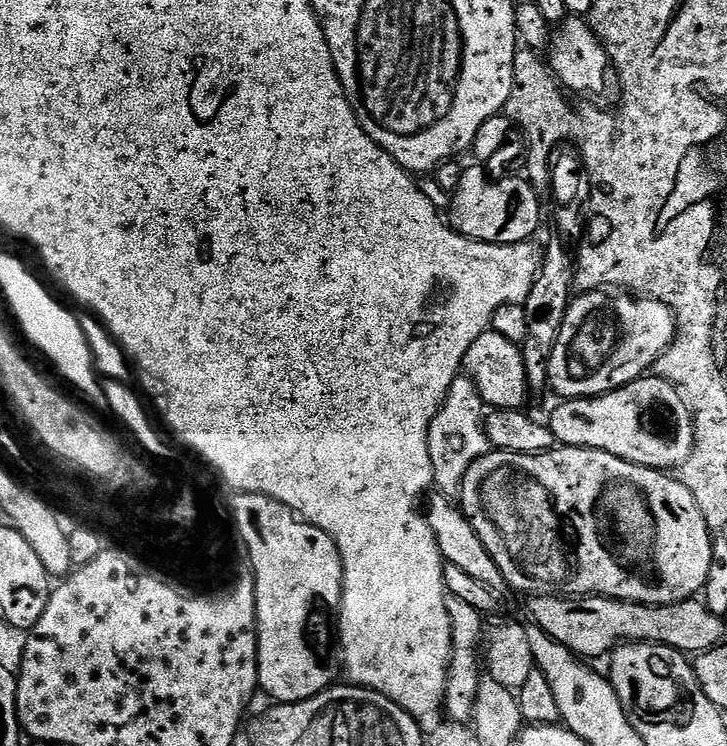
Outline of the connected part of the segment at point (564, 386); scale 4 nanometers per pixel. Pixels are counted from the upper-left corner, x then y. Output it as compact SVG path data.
M593 290L590 292L580 292L568 305L568 313L562 322L562 330L558 334L558 346L554 346L554 358L550 358L550 370L548 371L548 388L556 391L560 398L578 400L585 396L604 396L607 392L618 390L630 382L639 380L655 365L656 360L676 338L676 315L671 308L667 308L662 302L651 298L633 298L624 290Z

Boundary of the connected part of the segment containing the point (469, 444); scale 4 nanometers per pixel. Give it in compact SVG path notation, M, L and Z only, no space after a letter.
M466 374L456 376L438 414L430 422L428 431L432 479L439 495L459 497L466 470L470 470L470 466L474 466L478 458L490 451L488 436L484 432L485 423L486 405L482 394L478 394L478 386L474 386L474 382Z

